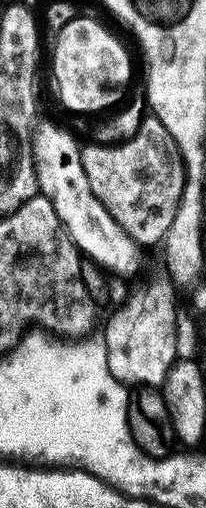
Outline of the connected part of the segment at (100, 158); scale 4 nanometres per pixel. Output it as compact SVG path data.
M151 116L145 117L135 135L132 138L121 141L119 144L95 144L96 146L85 145L81 149L82 168L86 168L86 180L90 180L90 188L94 188L94 196L98 196L98 200L102 200L102 204L106 208L106 212L110 212L110 216L114 216L114 220L118 220L118 224L122 224L122 228L133 238L135 242L139 242L141 247L148 248L161 243L166 236L170 224L174 224L174 212L178 212L178 204L182 200L182 190L184 188L184 162L180 159L180 152L174 140L170 136L170 132L166 130L166 124L162 124L162 120Z

